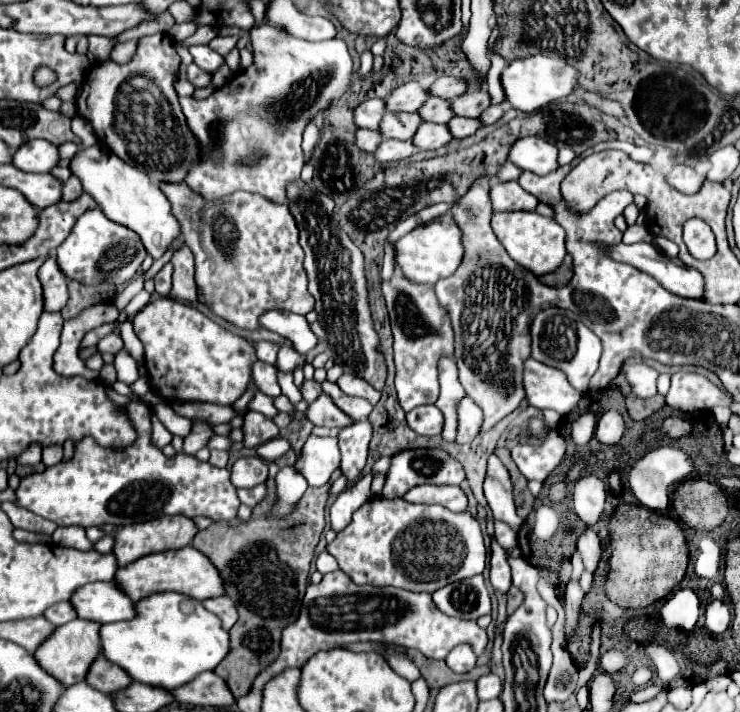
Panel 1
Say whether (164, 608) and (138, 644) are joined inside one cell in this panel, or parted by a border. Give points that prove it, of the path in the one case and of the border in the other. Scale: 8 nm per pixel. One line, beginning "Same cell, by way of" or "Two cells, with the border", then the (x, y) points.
Same cell, by way of (147, 628)

